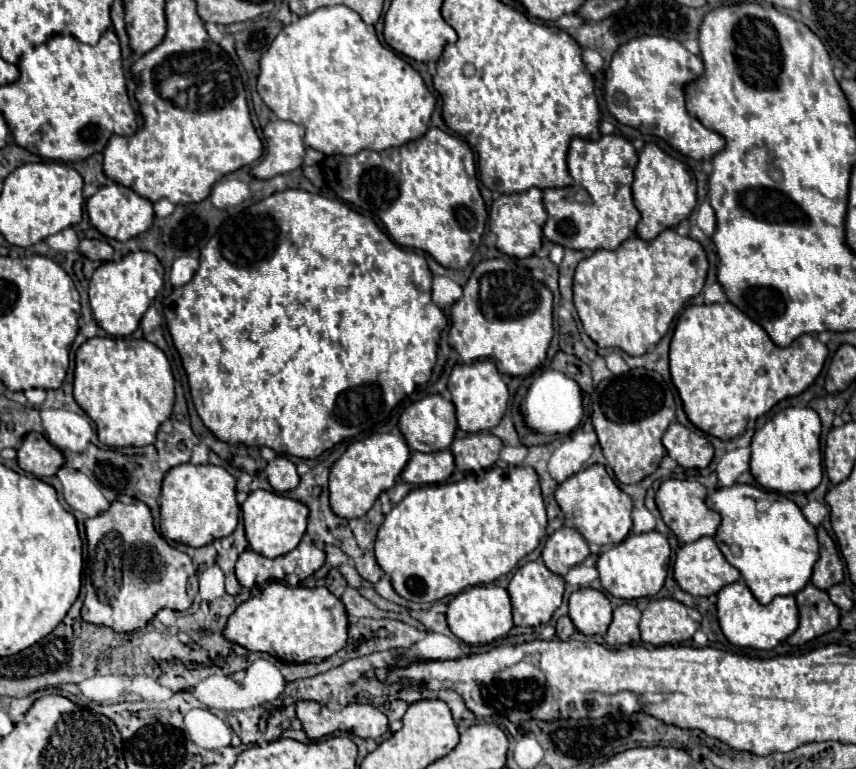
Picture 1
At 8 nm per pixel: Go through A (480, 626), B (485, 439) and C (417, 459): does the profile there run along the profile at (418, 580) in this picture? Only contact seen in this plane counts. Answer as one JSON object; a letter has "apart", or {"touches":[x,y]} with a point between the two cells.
{"A":{"touches":[472,586]},"B":{"touches":[481,470]},"C":{"touches":[429,484]}}

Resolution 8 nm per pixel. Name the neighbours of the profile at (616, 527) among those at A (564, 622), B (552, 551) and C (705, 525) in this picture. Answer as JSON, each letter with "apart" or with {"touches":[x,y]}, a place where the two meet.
{"A":"apart","B":{"touches":[579,532]},"C":"apart"}

